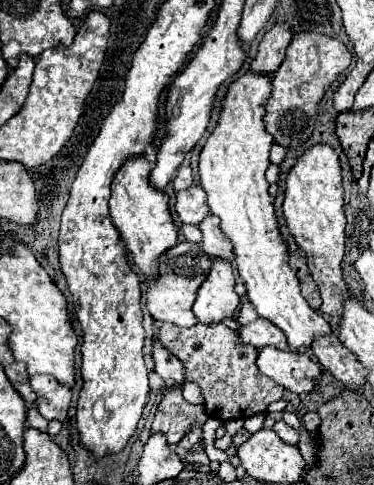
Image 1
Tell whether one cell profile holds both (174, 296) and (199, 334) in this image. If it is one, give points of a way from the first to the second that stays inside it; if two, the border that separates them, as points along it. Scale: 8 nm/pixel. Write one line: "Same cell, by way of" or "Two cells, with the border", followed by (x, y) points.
Two cells, with the border (159, 324), (173, 323), (183, 328), (192, 328), (193, 326), (195, 326), (195, 324), (198, 323)

